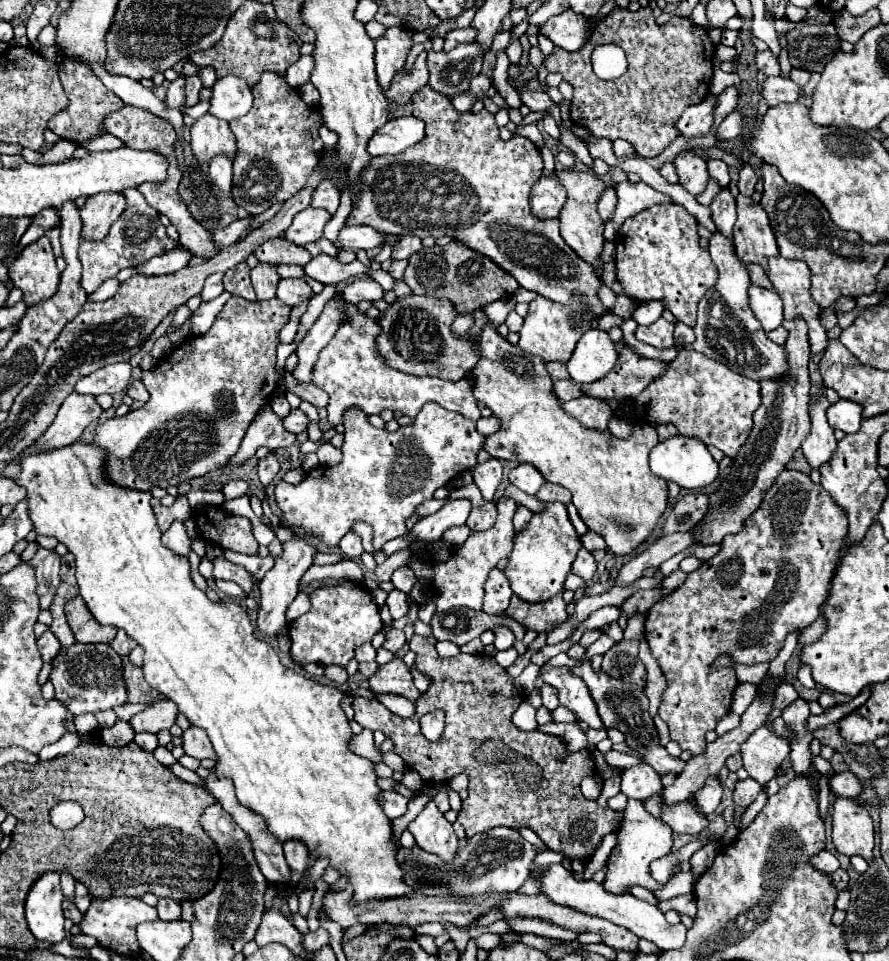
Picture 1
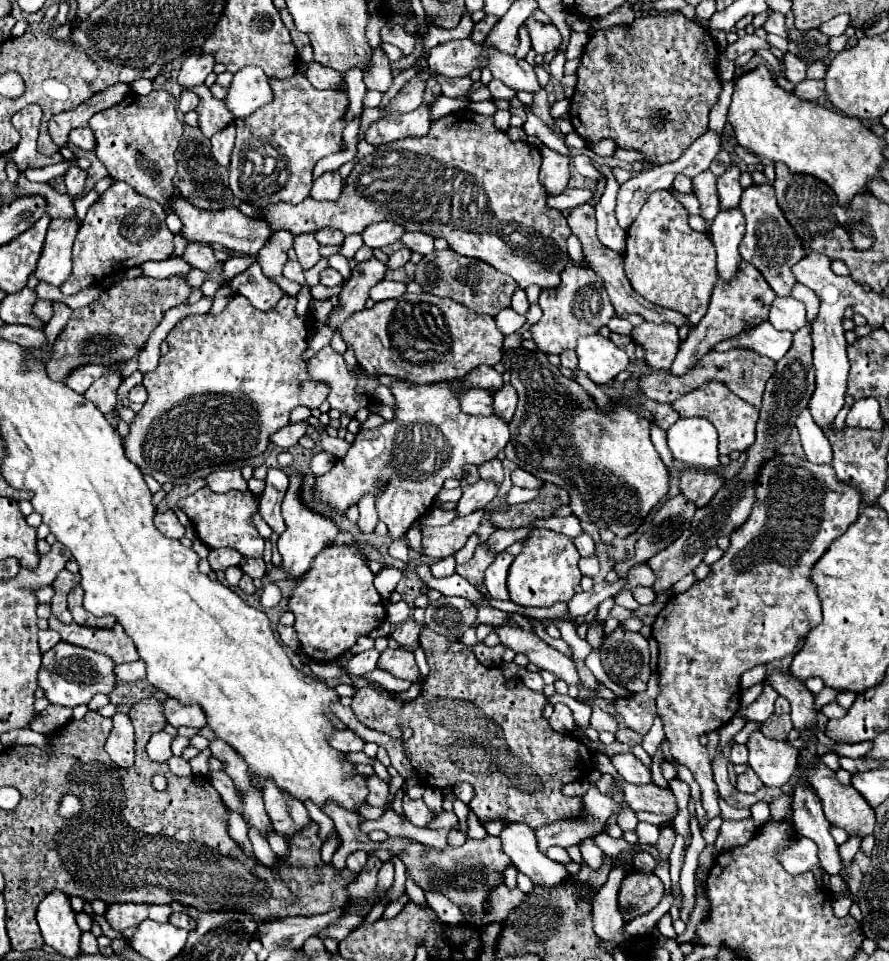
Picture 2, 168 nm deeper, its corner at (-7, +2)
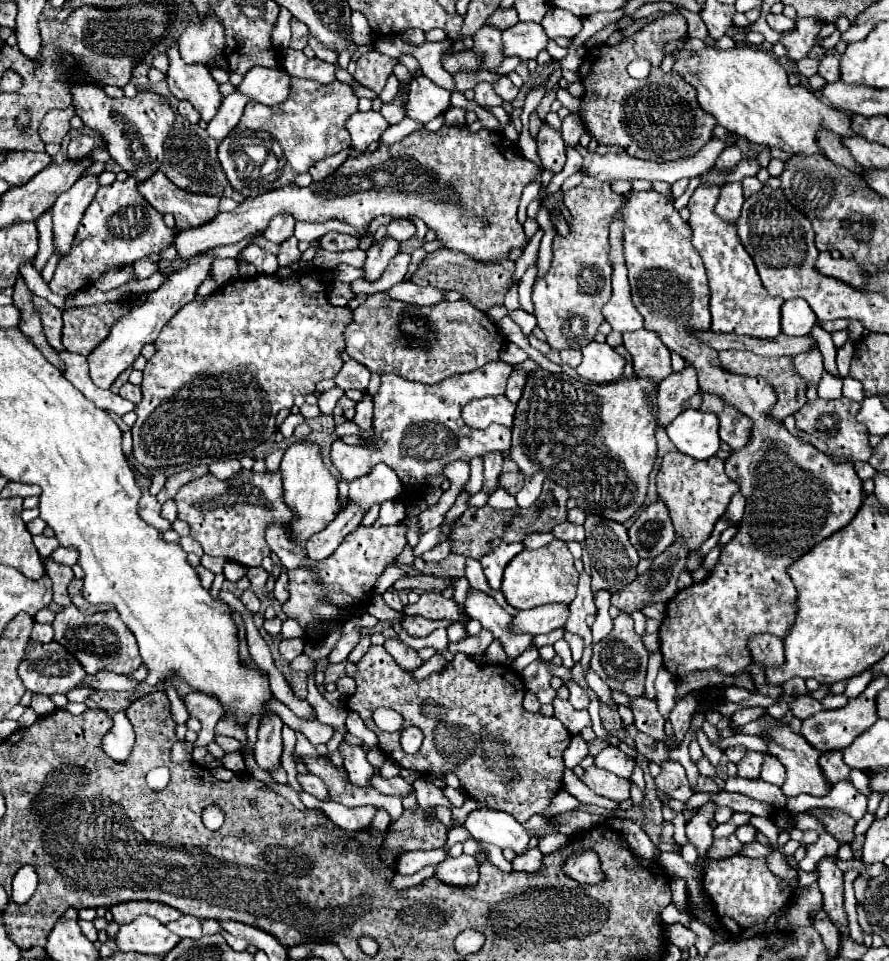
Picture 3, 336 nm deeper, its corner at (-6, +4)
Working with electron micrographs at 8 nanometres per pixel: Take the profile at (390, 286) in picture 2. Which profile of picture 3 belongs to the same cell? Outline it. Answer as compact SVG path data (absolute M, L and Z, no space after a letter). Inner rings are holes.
M401 281L397 285L393 285L387 295L391 295L391 299L399 299L399 301L409 301L415 305L435 305L439 301L443 301L443 293L435 287L421 287L415 285L411 281Z

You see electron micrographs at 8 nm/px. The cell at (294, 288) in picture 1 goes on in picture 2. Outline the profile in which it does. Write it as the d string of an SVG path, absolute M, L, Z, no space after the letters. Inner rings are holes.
M288 259L286 265L284 265L284 277L288 277L290 281L296 281L296 283L304 283L304 273L298 265L296 259Z

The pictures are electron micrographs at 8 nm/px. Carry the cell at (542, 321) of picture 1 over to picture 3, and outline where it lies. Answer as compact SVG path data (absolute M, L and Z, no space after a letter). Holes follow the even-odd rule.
M585 177L563 197L571 211L571 233L553 239L553 263L545 277L533 285L533 303L539 329L545 333L551 349L581 349L591 343L599 325L605 321L601 307L611 299L611 265L609 265L609 223L615 217L623 197L613 193L609 183Z

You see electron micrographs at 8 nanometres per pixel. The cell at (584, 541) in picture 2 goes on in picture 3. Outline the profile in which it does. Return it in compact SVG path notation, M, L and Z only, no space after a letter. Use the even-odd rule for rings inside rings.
M559 523L553 531L555 539L561 539L561 541L579 541L583 543L585 541L585 531L581 525L573 525L573 523Z

